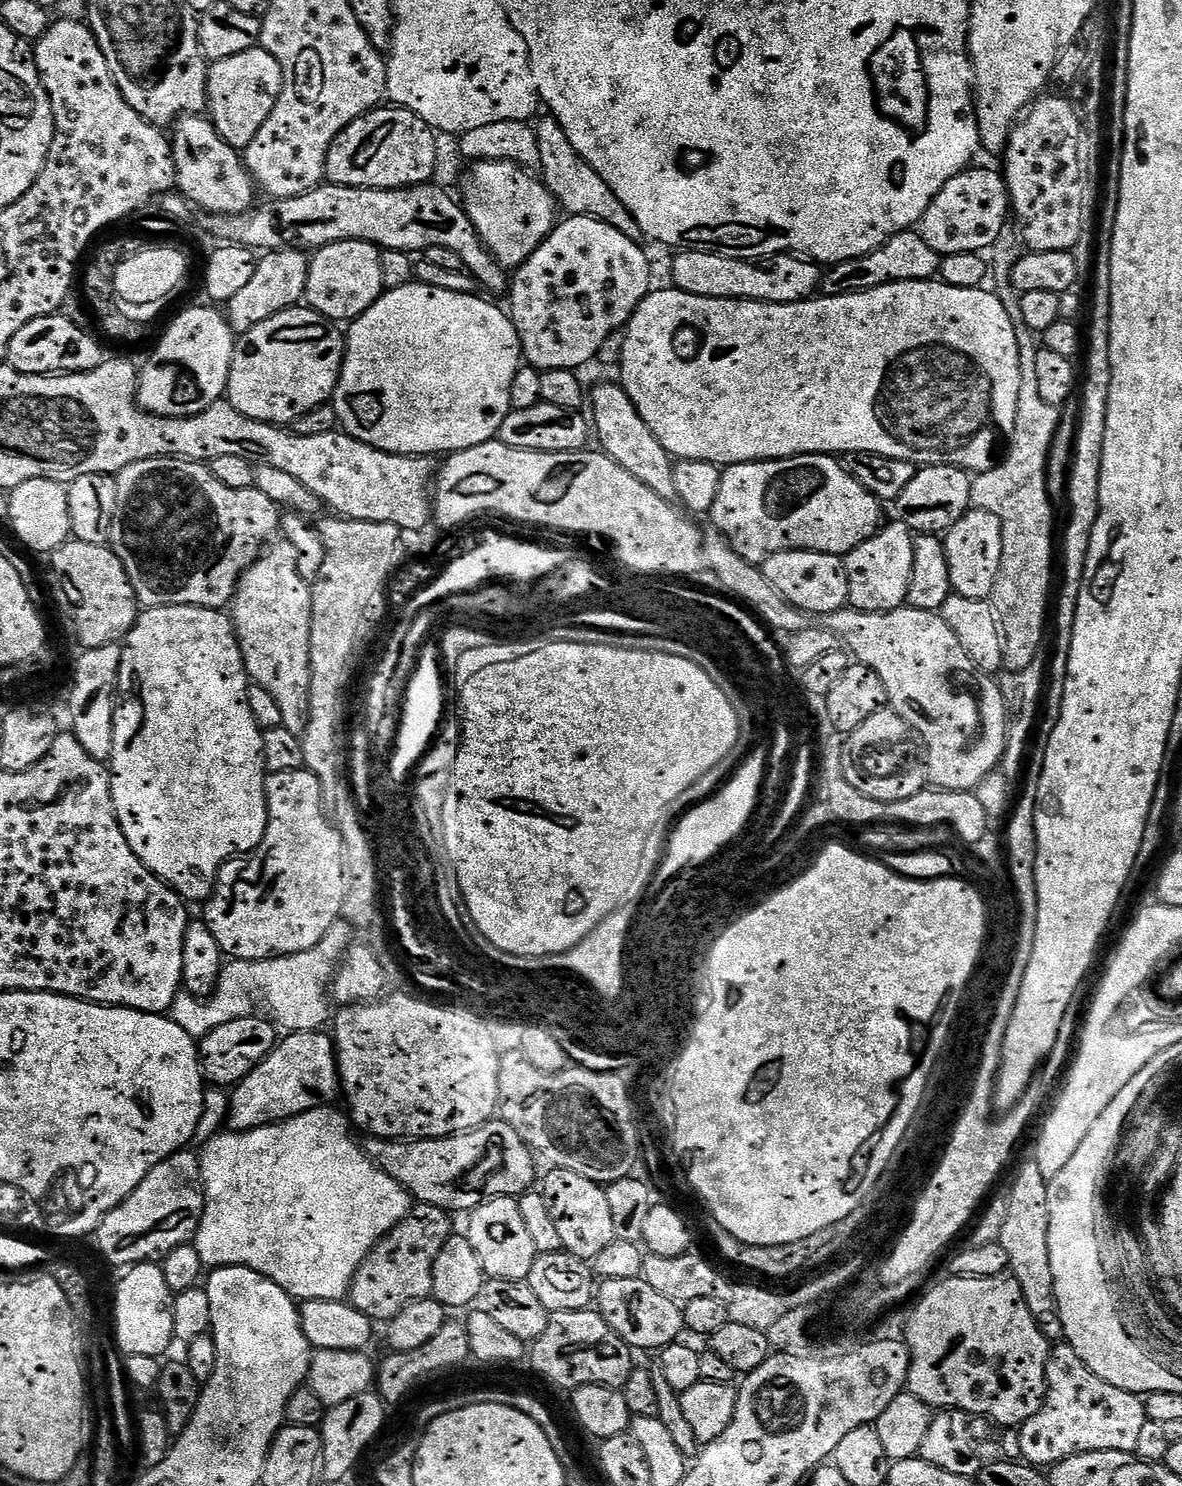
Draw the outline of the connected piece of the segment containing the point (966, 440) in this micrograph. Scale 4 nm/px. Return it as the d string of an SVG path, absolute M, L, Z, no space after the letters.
M917 278L910 282L894 282L886 286L878 286L874 290L851 292L845 296L821 295L819 298L800 300L797 304L763 304L760 300L719 300L709 296L690 294L675 286L657 287L649 292L647 298L636 307L634 314L623 329L624 345L620 348L620 377L618 377L618 383L621 388L626 390L626 394L630 394L630 402L634 402L638 414L642 414L642 422L646 422L646 426L650 426L650 434L654 434L654 438L658 438L658 442L662 442L662 446L666 446L669 454L680 462L701 460L702 462L727 466L729 464L749 464L755 460L785 460L791 456L867 452L870 456L885 456L891 460L905 460L917 466L945 464L946 466L963 468L972 474L986 472L993 463L992 452L998 451L997 453L999 453L1009 443L1011 436L1014 434L1016 419L1018 418L1018 392L1022 390L1022 366L1018 354L1017 329L1006 310L1006 306L1000 301L999 295L995 291L984 292L983 287L959 288L958 286L945 284L936 278L933 278L933 280L923 279Z

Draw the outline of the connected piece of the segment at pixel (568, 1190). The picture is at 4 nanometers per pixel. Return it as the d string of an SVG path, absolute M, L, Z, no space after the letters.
M553 1167L551 1171L544 1180L542 1191L550 1206L550 1214L554 1214L554 1226L558 1226L558 1234L564 1243L563 1251L577 1256L579 1260L595 1261L602 1250L617 1240L610 1202L606 1202L605 1185L595 1184L574 1170Z

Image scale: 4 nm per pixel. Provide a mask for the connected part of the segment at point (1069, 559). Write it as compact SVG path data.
M1088 444L1084 452L1074 452L1071 457L1070 471L1067 473L1066 482L1068 483L1068 504L1072 507L1072 517L1068 520L1068 529L1064 532L1064 593L1060 596L1060 613L1055 613L1054 624L1056 620L1056 653L1052 656L1052 670L1050 666L1050 675L1046 680L1046 687L1043 689L1042 703L1039 706L1038 732L1041 737L1047 738L1054 730L1054 726L1060 717L1062 710L1062 694L1066 690L1066 674L1068 673L1068 651L1072 641L1072 631L1074 630L1074 618L1076 617L1076 603L1080 597L1080 586L1084 583L1084 563L1088 557L1088 543L1090 534L1094 530L1094 522L1100 513L1100 503L1098 502L1098 486L1100 479L1097 476L1075 476L1073 472L1096 472L1096 456L1102 456L1102 446L1104 444Z

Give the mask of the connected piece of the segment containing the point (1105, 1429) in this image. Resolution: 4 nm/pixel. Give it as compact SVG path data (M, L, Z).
M1060 1342L1049 1351L1046 1368L1048 1392L1044 1396L1044 1404L1025 1424L1019 1425L1022 1438L1022 1457L1027 1463L1041 1469L1051 1469L1053 1464L1061 1464L1066 1458L1074 1458L1087 1452L1130 1452L1135 1453L1142 1426L1146 1426L1148 1410L1145 1401L1137 1393L1118 1390L1118 1386L1110 1386L1106 1378L1098 1378L1082 1358L1078 1358L1078 1350L1066 1342Z

